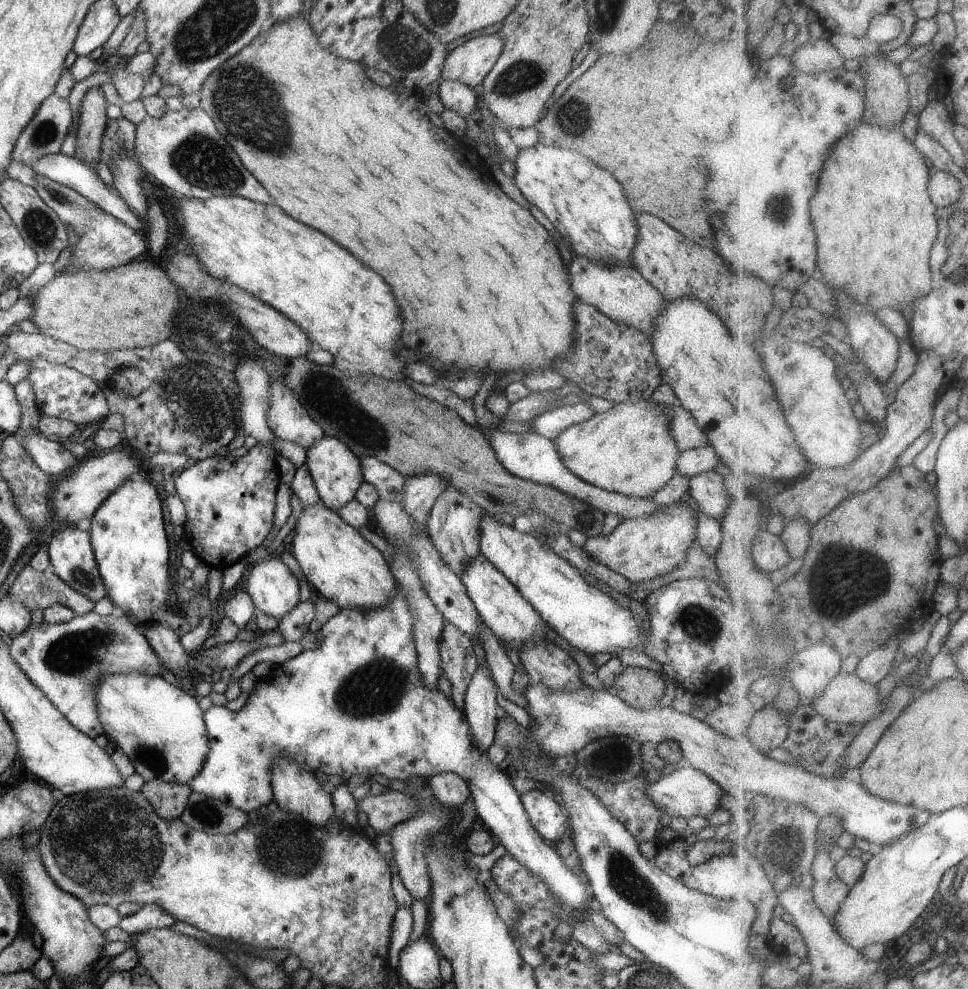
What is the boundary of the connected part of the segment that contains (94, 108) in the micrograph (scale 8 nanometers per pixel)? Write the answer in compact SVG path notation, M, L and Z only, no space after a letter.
M98 85L85 92L81 100L75 156L91 166L95 172L97 172L95 163L101 162L100 147L104 131L107 129L108 105L101 86Z

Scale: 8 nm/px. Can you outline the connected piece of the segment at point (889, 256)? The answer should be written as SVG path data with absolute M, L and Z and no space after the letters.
M865 122L853 133L845 136L834 148L830 160L827 162L824 174L821 176L819 191L812 199L813 219L817 231L819 232L819 268L820 276L832 287L837 287L847 292L851 297L857 298L860 303L868 304L870 308L876 310L890 307L899 311L906 310L913 306L915 302L927 297L935 287L935 276L933 275L933 266L931 258L933 257L933 248L939 238L941 231L941 221L939 220L939 206L932 200L931 178L932 170L926 162L925 154L906 138L901 128L887 129L876 127Z

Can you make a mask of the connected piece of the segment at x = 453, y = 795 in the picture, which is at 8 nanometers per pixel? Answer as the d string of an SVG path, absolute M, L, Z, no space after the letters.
M440 773L431 776L427 784L433 796L442 804L450 808L462 806L471 796L468 783L454 773Z

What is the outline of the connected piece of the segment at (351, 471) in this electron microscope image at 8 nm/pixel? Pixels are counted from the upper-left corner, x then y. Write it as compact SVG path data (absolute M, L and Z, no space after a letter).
M324 435L306 449L304 465L309 470L317 493L324 505L336 510L340 505L355 498L356 491L363 483L361 458L356 456L340 439Z

